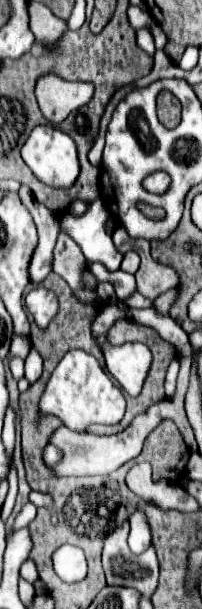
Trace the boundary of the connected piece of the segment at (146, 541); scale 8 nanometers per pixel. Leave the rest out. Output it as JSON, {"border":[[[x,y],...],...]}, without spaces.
{"border":[[[134,512],[130,516],[130,550],[134,554],[142,554],[151,544],[150,527],[147,518],[142,512]]]}

